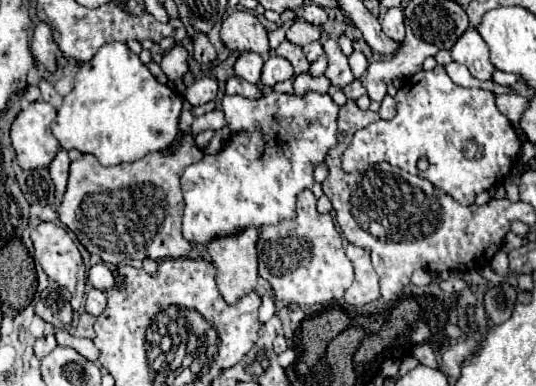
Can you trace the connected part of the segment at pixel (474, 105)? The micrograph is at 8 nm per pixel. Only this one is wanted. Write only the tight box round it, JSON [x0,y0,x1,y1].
[342,66,520,204]

